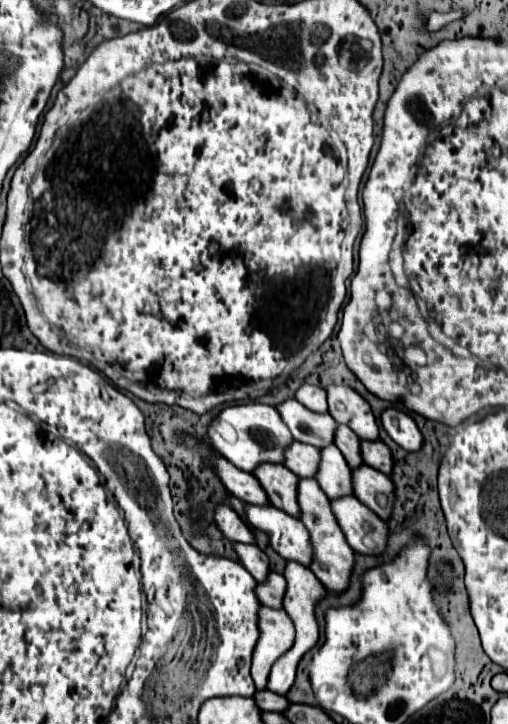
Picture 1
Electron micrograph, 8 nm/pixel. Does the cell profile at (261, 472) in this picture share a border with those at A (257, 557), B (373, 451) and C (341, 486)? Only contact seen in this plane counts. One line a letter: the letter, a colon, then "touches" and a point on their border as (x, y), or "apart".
A: apart
B: apart
C: apart

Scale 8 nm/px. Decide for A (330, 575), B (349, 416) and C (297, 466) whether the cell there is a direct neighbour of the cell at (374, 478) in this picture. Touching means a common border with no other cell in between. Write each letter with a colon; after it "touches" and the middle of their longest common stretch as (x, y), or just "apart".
A: apart
B: apart
C: apart

